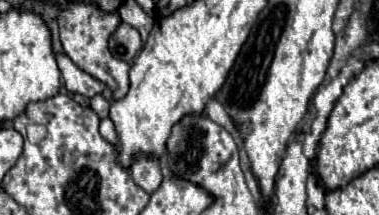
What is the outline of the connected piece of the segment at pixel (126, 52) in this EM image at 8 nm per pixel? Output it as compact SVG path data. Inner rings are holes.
M123 22L123 24L111 34L111 38L109 38L109 50L115 52L117 58L127 60L129 64L131 64L133 58L139 54L141 46L143 46L143 42L141 42L139 32L137 32L133 26L125 24L125 22ZM113 36L119 36L119 42L117 42Z

